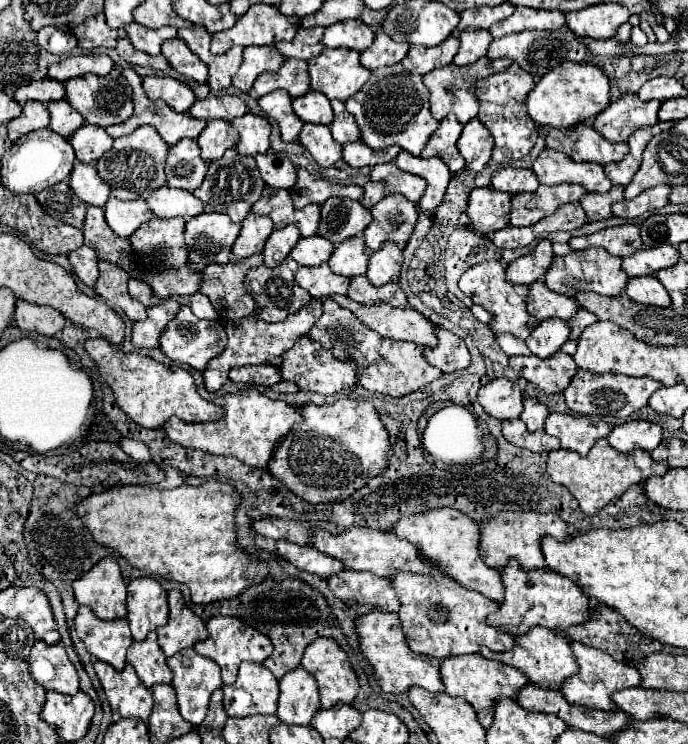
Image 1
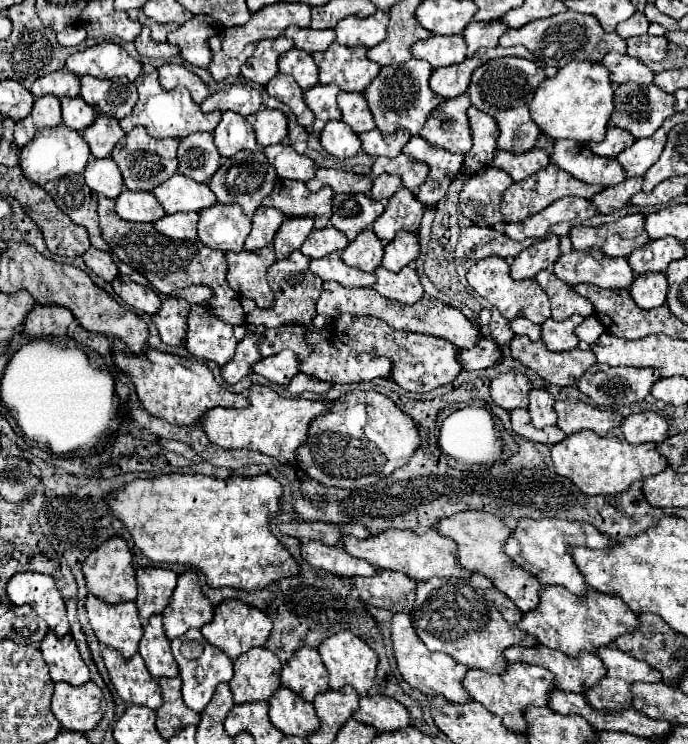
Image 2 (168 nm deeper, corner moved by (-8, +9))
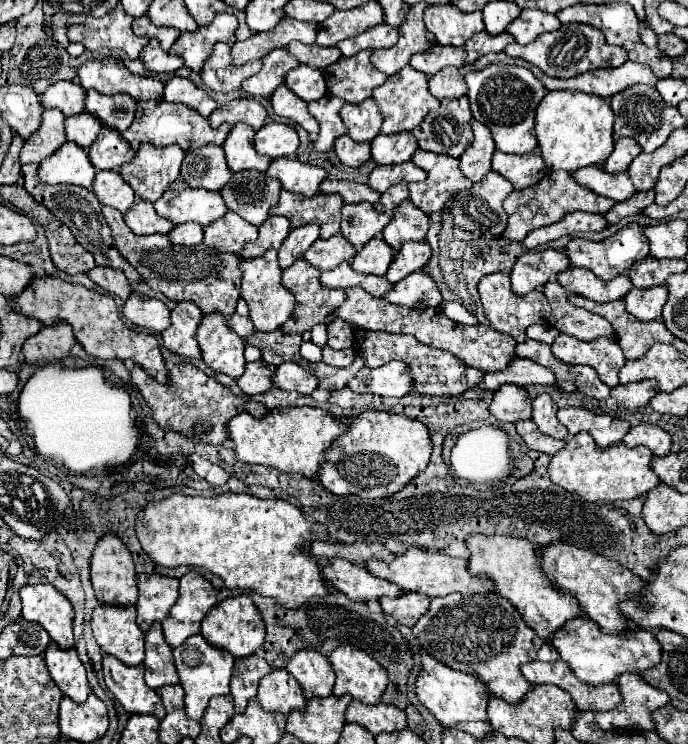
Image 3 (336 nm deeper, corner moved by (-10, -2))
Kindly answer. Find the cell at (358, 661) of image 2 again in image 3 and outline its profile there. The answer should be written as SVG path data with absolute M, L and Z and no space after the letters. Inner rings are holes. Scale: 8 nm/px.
M353 644L339 646L331 652L329 662L337 674L333 694L351 694L353 698L375 704L387 686L387 672L363 650Z

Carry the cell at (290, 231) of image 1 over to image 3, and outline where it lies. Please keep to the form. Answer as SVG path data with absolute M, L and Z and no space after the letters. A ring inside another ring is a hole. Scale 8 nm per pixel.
M315 224L309 226L299 226L289 232L289 236L283 240L279 248L279 266L285 270L289 268L295 260L303 258L303 254L309 250L309 246L319 238L319 228Z

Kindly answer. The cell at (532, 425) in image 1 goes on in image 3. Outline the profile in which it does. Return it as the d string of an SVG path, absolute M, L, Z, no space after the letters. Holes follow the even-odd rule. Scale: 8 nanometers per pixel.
M539 394L533 400L533 422L537 424L539 432L559 438L559 440L567 440L567 428L557 420L557 404L553 402L553 398L549 394Z

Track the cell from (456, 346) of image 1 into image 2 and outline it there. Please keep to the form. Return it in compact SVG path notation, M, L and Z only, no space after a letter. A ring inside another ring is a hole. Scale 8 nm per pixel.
M483 337L473 349L459 351L459 361L467 371L479 371L499 365L503 361L503 353L493 339Z

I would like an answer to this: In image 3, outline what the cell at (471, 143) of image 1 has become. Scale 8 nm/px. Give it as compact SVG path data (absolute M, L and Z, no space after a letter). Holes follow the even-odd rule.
M471 120L475 140L469 146L469 150L459 158L461 170L471 182L481 182L483 176L491 170L491 156L495 152L495 144L491 138L491 132L487 126L483 126L479 120Z

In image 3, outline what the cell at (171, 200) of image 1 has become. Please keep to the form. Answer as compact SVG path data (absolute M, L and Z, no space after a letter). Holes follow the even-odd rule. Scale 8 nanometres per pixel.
M177 178L155 202L155 210L173 224L197 222L207 226L209 222L221 218L227 212L227 206L223 204L219 192L207 192L201 188L193 190L183 178Z

